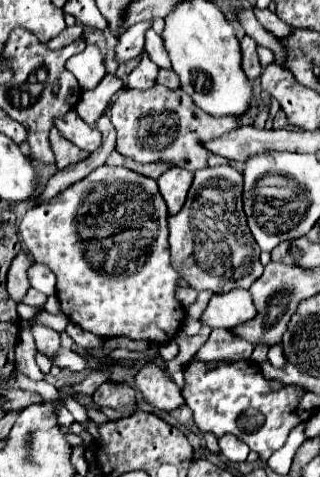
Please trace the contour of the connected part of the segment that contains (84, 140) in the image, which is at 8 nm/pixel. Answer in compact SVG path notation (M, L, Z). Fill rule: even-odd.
M74 109L68 111L68 115L64 115L60 119L54 119L54 127L60 131L62 137L72 141L80 149L96 151L100 147L100 143L102 143L100 131L96 127L84 123Z

